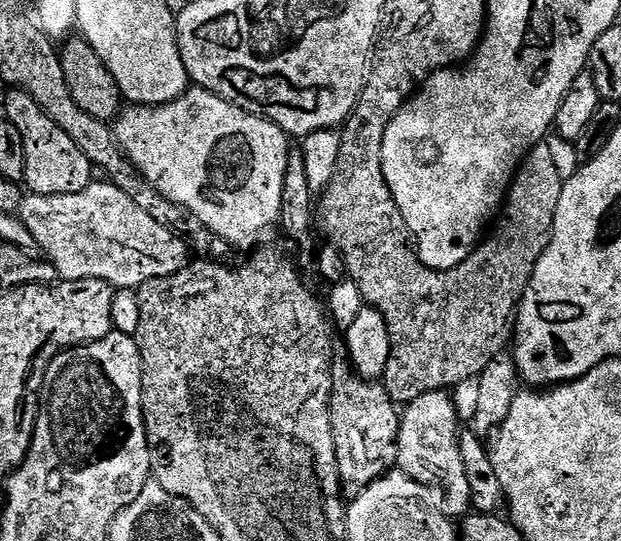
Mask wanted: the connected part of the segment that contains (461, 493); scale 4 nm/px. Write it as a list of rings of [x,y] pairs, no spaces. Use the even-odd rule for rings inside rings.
[[[444,391],[427,393],[407,402],[400,418],[396,460],[399,472],[439,491],[442,494],[444,513],[453,519],[463,518],[472,509],[470,479],[466,473],[466,463],[462,459],[460,446],[461,432],[462,422],[453,398]]]

